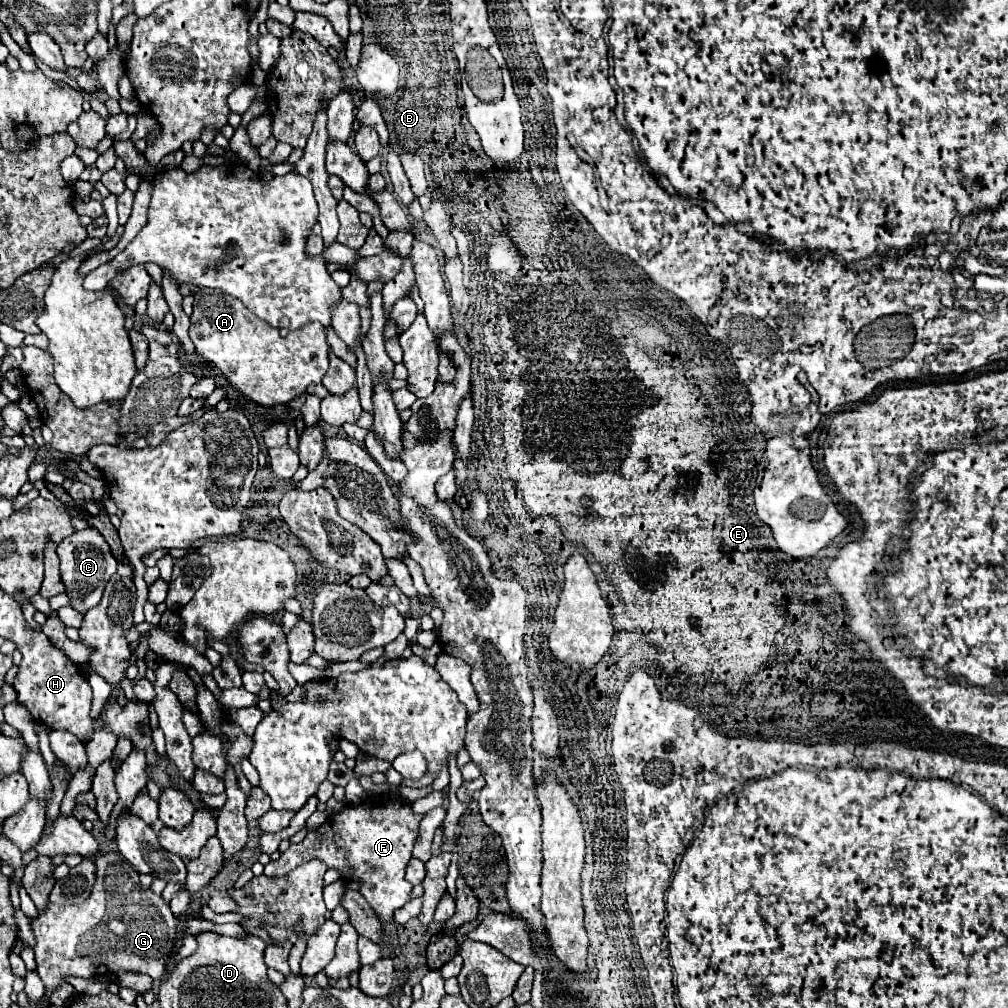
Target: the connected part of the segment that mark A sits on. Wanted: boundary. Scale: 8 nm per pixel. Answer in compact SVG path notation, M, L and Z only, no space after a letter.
M199 289L195 295L193 303L193 315L191 315L191 329L189 337L197 349L197 353L211 361L229 381L233 387L237 387L247 399L251 399L257 405L263 407L275 407L275 405L285 405L305 393L307 385L319 383L329 367L329 345L325 337L325 327L321 323L311 321L309 325L303 325L303 329L297 329L289 333L287 337L279 337L277 329L273 329L269 323L263 319L255 317L241 301L235 297L229 297L221 293L221 289Z

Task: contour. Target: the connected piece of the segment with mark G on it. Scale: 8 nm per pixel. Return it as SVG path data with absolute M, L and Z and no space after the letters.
M97 853L93 859L97 871L97 879L93 891L87 901L81 905L55 905L49 903L45 913L41 913L33 923L33 933L37 939L35 961L37 973L45 983L45 995L57 989L65 977L97 977L105 973L117 971L139 971L153 979L161 979L165 975L165 965L169 953L173 953L175 937L177 937L177 919L169 909L169 903L151 891L151 887L143 887L139 883L139 873L117 853Z

